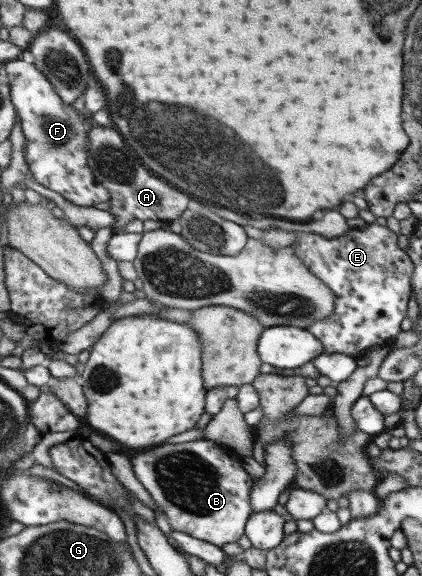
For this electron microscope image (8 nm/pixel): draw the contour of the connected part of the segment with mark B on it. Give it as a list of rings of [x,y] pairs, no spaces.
[[[201,439],[178,445],[164,445],[150,453],[142,453],[132,460],[132,465],[137,480],[149,492],[157,508],[167,516],[172,529],[223,548],[227,543],[240,541],[254,514],[250,497],[253,497],[253,487],[260,479],[254,478],[254,475],[244,469],[244,461],[246,455],[238,454],[214,441]]]

